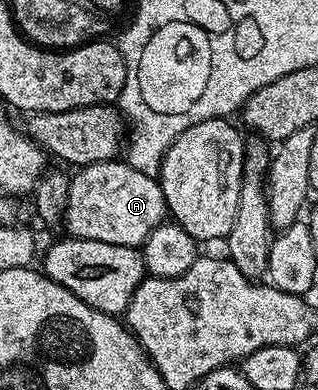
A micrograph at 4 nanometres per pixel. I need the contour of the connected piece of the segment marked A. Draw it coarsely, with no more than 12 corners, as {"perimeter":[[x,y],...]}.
{"perimeter":[[126,160],[71,177],[71,237],[133,249],[168,220]]}

